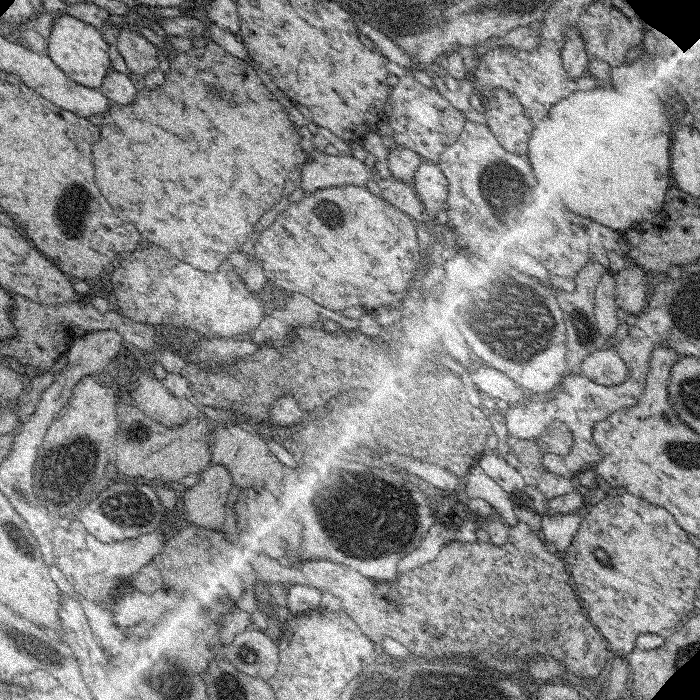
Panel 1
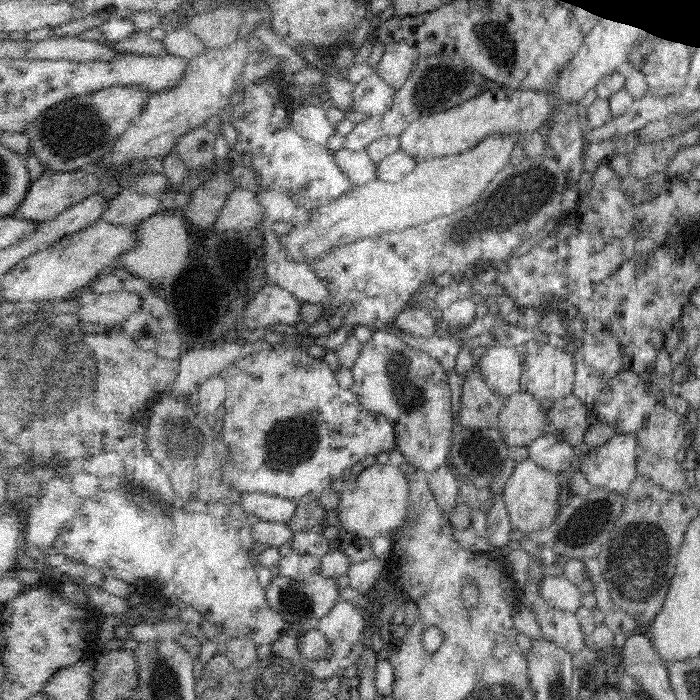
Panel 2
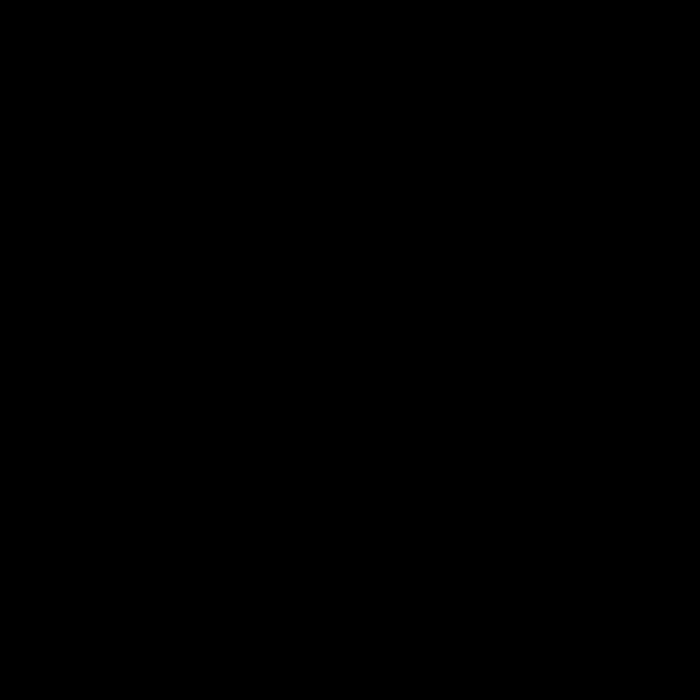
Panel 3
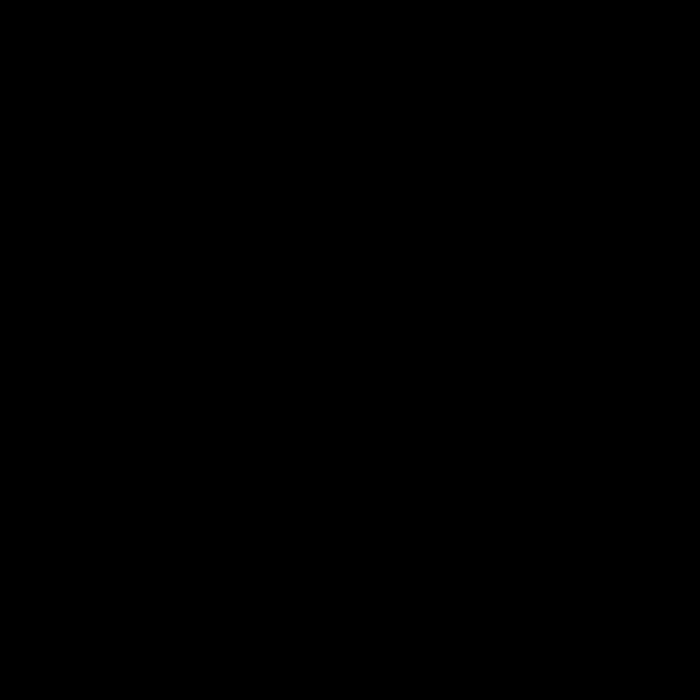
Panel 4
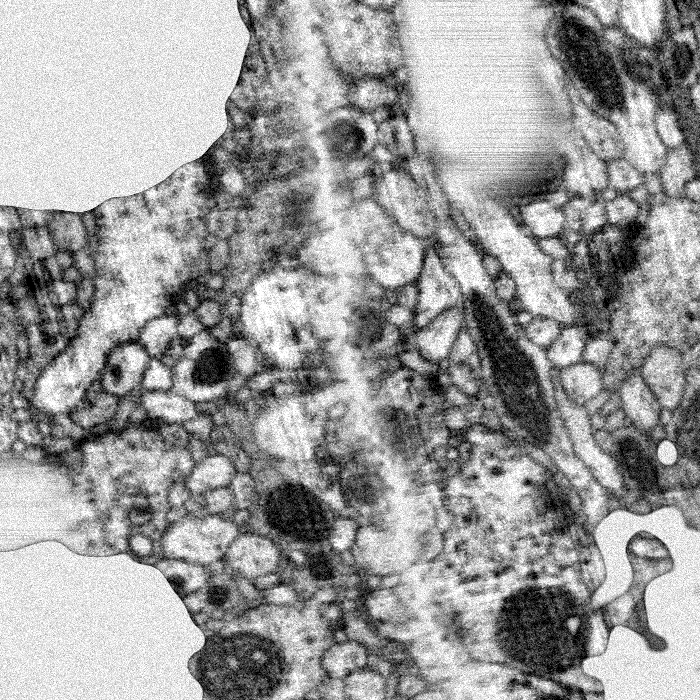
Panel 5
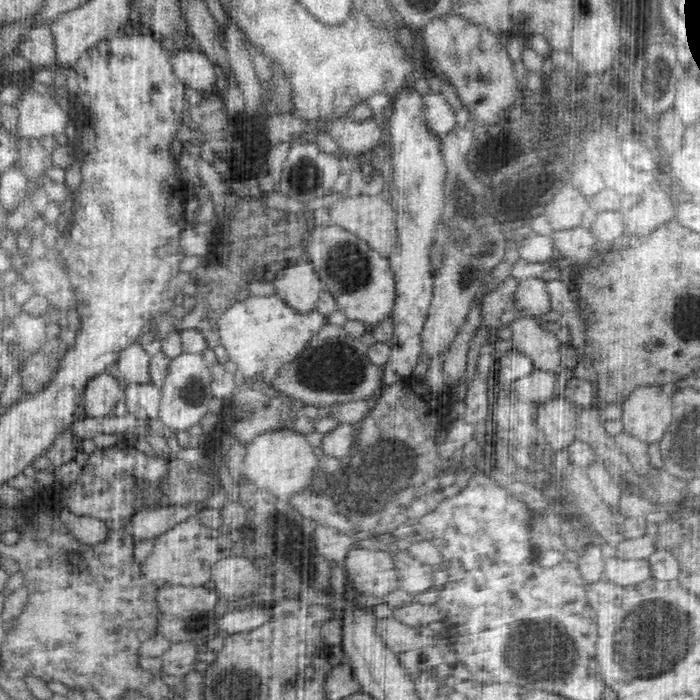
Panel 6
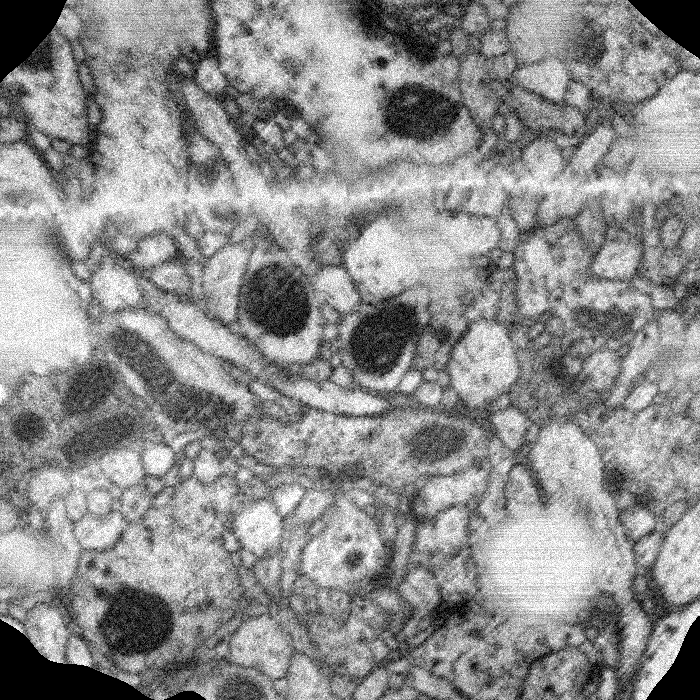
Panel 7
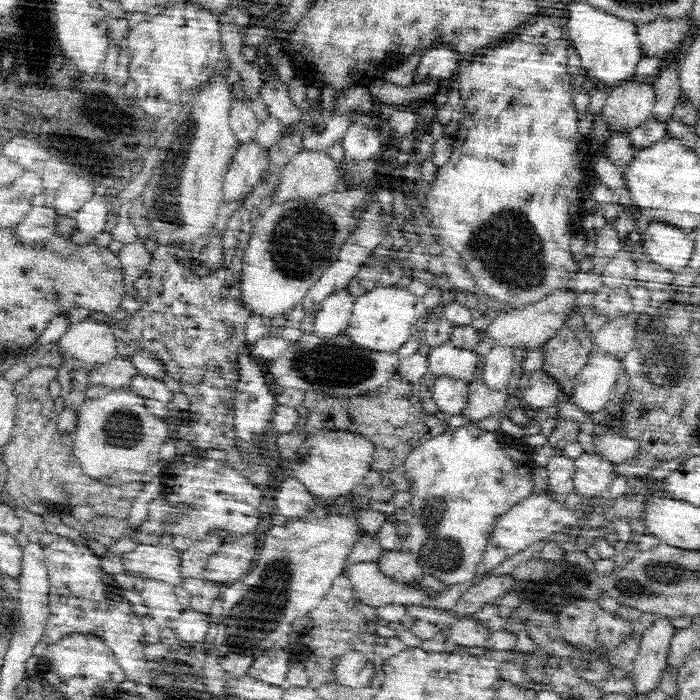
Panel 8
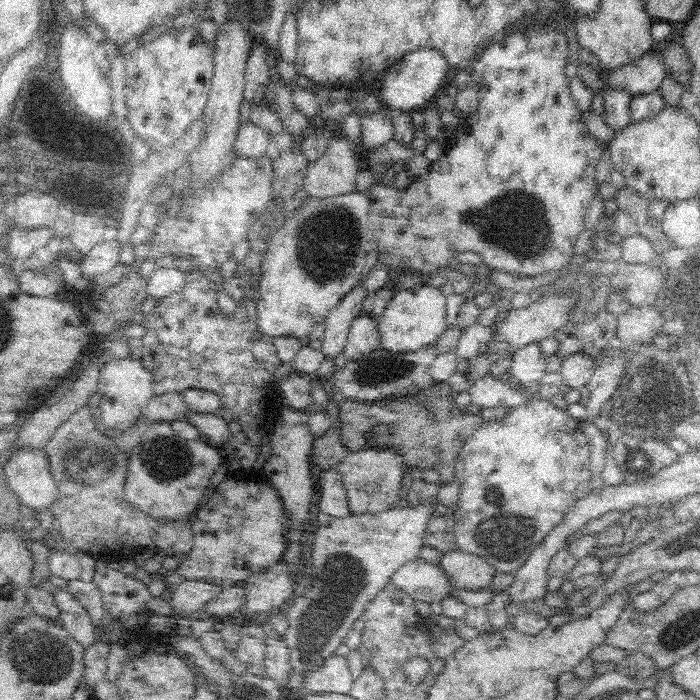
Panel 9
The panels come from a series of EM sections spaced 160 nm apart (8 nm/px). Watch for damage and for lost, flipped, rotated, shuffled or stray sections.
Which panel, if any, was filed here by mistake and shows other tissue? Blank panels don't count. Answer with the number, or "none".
1

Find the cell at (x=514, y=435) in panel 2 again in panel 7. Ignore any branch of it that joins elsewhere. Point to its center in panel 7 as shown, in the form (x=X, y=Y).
(x=524, y=506)

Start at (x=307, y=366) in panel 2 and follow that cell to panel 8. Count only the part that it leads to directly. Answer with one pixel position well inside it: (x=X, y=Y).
(x=382, y=320)

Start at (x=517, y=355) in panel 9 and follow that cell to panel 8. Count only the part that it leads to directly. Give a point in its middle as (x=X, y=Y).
(x=499, y=364)

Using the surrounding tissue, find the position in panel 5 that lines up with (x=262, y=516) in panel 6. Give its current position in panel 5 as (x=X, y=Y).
(x=278, y=499)

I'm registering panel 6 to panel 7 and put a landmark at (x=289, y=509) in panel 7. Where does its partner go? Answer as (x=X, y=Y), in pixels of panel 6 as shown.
(x=518, y=389)

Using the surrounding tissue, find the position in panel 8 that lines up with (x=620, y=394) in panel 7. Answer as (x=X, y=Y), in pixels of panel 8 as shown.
(x=382, y=589)

